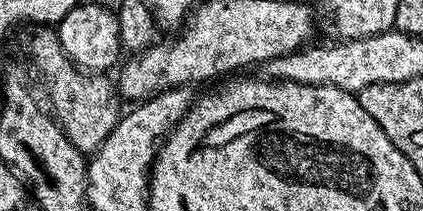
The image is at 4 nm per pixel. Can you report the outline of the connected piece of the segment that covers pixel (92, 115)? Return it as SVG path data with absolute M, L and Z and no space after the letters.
M37 26L32 31L29 36L29 60L41 75L41 84L49 95L48 107L53 119L67 134L71 146L83 154L97 152L123 115L123 100L114 81L112 84L108 75L90 74L73 64L52 27Z

